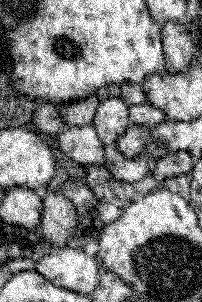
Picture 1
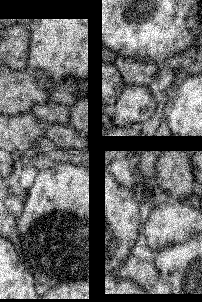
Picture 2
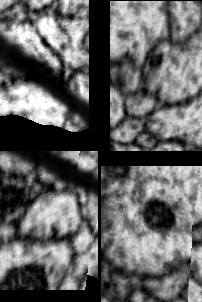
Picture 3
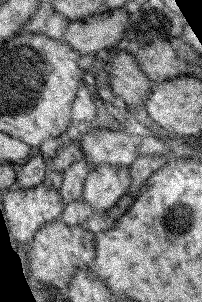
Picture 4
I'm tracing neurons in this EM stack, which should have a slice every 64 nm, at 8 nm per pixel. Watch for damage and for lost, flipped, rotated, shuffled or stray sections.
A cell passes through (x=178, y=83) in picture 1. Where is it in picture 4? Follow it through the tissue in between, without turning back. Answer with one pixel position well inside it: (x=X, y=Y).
(x=58, y=251)

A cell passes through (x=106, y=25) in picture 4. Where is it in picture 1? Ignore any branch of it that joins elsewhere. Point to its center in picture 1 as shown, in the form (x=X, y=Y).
(x=70, y=270)

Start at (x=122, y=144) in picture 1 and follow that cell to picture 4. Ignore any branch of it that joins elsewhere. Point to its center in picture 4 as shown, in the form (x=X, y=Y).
(x=72, y=178)

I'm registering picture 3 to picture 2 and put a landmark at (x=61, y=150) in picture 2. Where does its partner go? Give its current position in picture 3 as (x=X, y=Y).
(x=132, y=142)

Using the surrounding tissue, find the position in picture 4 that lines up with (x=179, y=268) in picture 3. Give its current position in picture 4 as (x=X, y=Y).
(x=142, y=187)

